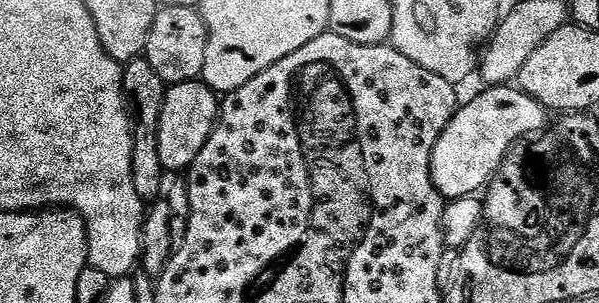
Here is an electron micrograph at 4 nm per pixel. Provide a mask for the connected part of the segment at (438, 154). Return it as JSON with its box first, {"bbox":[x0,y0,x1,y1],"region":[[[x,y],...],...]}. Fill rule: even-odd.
{"bbox":[430,84,548,199],"region":[[[507,84],[483,91],[467,106],[466,103],[459,105],[448,128],[444,128],[440,140],[436,140],[436,148],[432,148],[430,179],[442,193],[443,199],[469,198],[485,191],[511,148],[519,140],[537,135],[548,125],[546,107],[532,96],[522,93],[521,89]]]}

